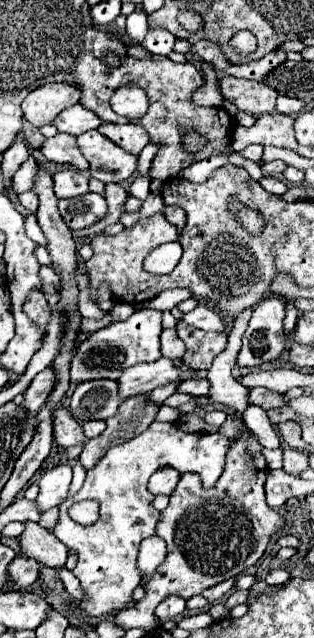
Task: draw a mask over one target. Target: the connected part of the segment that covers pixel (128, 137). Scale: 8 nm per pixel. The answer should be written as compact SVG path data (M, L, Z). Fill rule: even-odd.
M129 122L125 126L101 124L99 132L105 134L109 140L113 140L117 146L121 146L125 152L133 156L137 156L149 144L149 134L135 122Z

